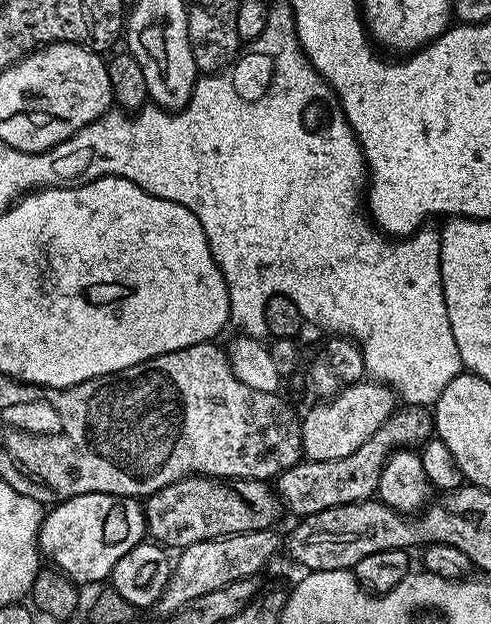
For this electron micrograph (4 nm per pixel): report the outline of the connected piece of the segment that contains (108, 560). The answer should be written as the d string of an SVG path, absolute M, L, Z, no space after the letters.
M91 493L58 500L53 506L41 522L39 549L42 554L50 553L52 564L75 583L106 580L115 563L142 544L147 533L145 511L135 497Z

